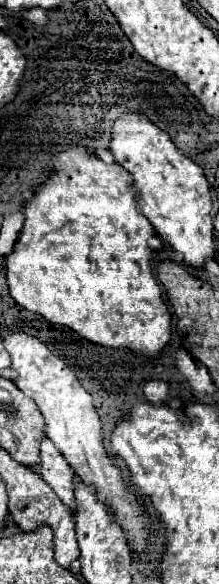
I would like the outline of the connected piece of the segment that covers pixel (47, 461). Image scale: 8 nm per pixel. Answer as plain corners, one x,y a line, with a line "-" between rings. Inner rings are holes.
43,438
39,442
41,450
41,462
37,464
39,476
55,490
55,494
63,500
67,508
75,508
75,496
73,496
73,472
67,460
63,460
63,454
51,444
51,440

